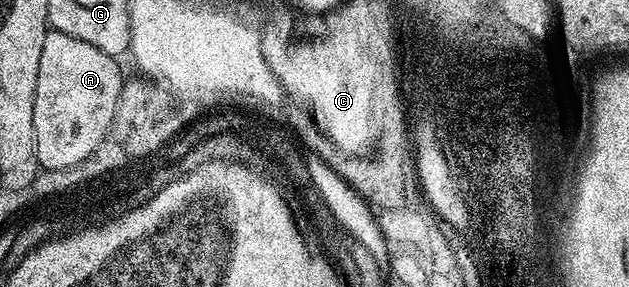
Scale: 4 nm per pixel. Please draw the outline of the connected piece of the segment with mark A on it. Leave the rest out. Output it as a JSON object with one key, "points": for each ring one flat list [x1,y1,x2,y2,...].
{"points":[[51,29,44,38,37,74,32,126,36,130,36,158,43,169,68,168,84,162,105,140,116,115,124,83,119,59,88,42]]}

